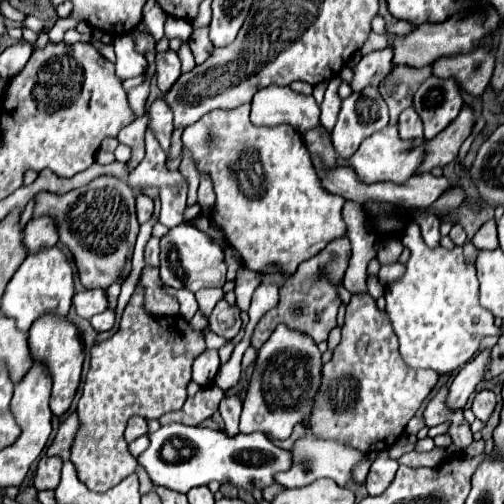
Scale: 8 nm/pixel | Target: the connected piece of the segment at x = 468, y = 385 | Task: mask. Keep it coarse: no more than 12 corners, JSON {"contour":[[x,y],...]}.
{"contour":[[490,351],[468,361],[450,385],[446,405],[464,409],[490,363]]}

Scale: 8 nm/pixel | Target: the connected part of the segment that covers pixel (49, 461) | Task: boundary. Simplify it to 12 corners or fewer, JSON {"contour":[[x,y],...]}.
{"contour":[[42,457],[34,475],[36,491],[54,489],[62,461]]}

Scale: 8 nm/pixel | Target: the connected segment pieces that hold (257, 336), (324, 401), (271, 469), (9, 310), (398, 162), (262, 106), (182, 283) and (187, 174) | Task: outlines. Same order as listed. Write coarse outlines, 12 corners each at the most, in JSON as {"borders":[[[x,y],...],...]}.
{"borders":[[[332,241],[280,287],[256,325],[258,351],[284,323],[328,339],[350,241]],[[368,293],[310,411],[318,437],[388,451],[438,373],[410,369]],[[162,425],[138,465],[154,487],[264,489],[290,451],[264,433]],[[58,247],[30,253],[2,313],[20,331],[44,313],[66,317],[74,273]],[[394,125],[348,159],[358,181],[406,181],[422,161]],[[290,87],[260,89],[252,123],[320,127],[314,97]],[[184,223],[160,239],[168,287],[222,287],[222,247]],[[183,149],[179,171],[188,182],[187,206],[198,203],[200,174]]]}

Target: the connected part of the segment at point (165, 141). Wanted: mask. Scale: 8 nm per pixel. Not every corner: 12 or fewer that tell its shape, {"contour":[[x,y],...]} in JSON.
{"contour":[[164,99],[150,105],[150,127],[168,153],[174,131]]}

